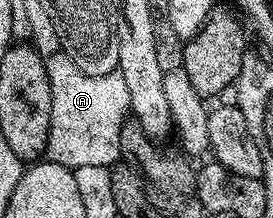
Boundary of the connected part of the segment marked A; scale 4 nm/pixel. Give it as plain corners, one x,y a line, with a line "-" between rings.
66,59
55,68
55,99
49,123
49,144
45,156
54,164
75,169
79,166
109,168
121,160
119,134
127,123
129,95
120,70
111,74
83,74
75,62

